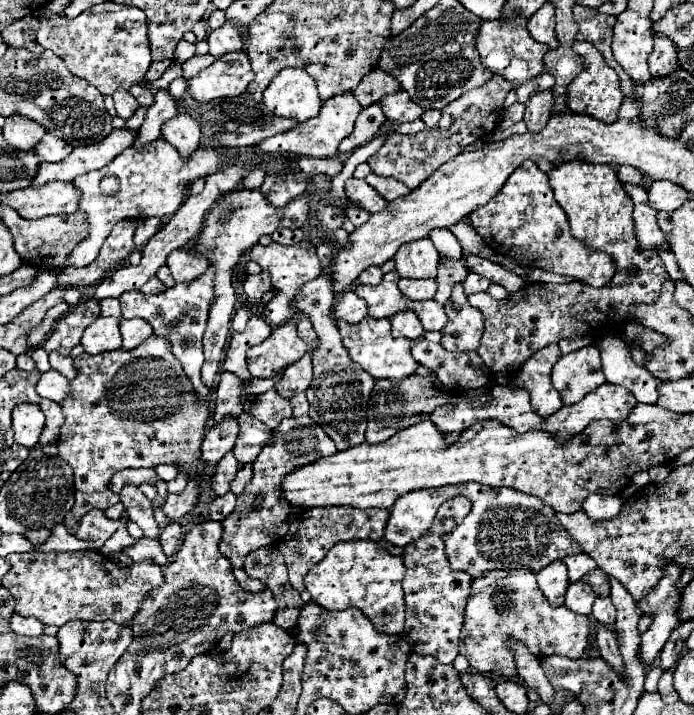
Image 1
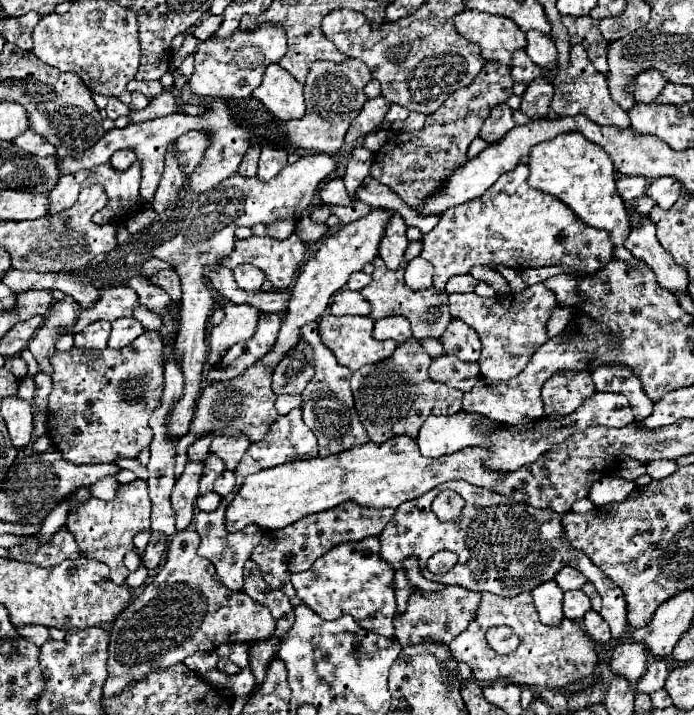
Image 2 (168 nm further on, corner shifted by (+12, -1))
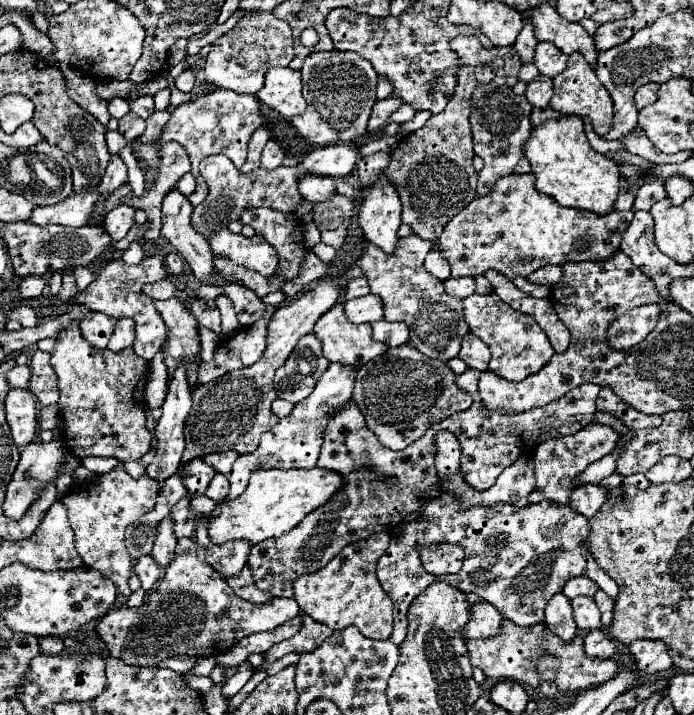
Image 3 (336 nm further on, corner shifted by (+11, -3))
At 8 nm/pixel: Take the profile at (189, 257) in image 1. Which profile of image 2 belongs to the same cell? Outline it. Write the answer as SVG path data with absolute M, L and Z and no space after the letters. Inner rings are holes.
M160 271L154 277L150 277L150 283L164 289L172 301L178 301L182 295L182 287L180 287L180 277L176 271Z

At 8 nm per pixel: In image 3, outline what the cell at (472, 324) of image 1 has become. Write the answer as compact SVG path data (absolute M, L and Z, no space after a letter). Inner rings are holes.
M467 333L461 339L459 359L463 359L471 369L485 371L489 365L489 347L479 337L473 337L473 333Z

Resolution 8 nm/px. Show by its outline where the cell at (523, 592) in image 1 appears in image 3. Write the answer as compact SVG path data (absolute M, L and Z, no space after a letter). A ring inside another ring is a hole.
M503 617L497 635L487 639L467 639L467 651L473 667L479 667L487 679L501 681L513 679L521 685L539 687L543 681L555 683L561 691L583 691L607 681L617 673L617 663L613 659L593 659L585 655L583 639L579 635L573 641L561 641L545 623L535 623L531 627L519 627L507 617Z

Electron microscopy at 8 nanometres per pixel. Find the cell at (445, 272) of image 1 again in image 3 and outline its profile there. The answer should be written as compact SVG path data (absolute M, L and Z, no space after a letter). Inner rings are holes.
M533 173L505 175L487 195L475 197L457 213L435 241L443 259L451 265L451 277L479 277L493 269L515 279L527 277L543 265L563 265L567 261L603 261L619 251L623 233L633 219L633 211L613 211L597 217L553 203L553 197L535 189Z

